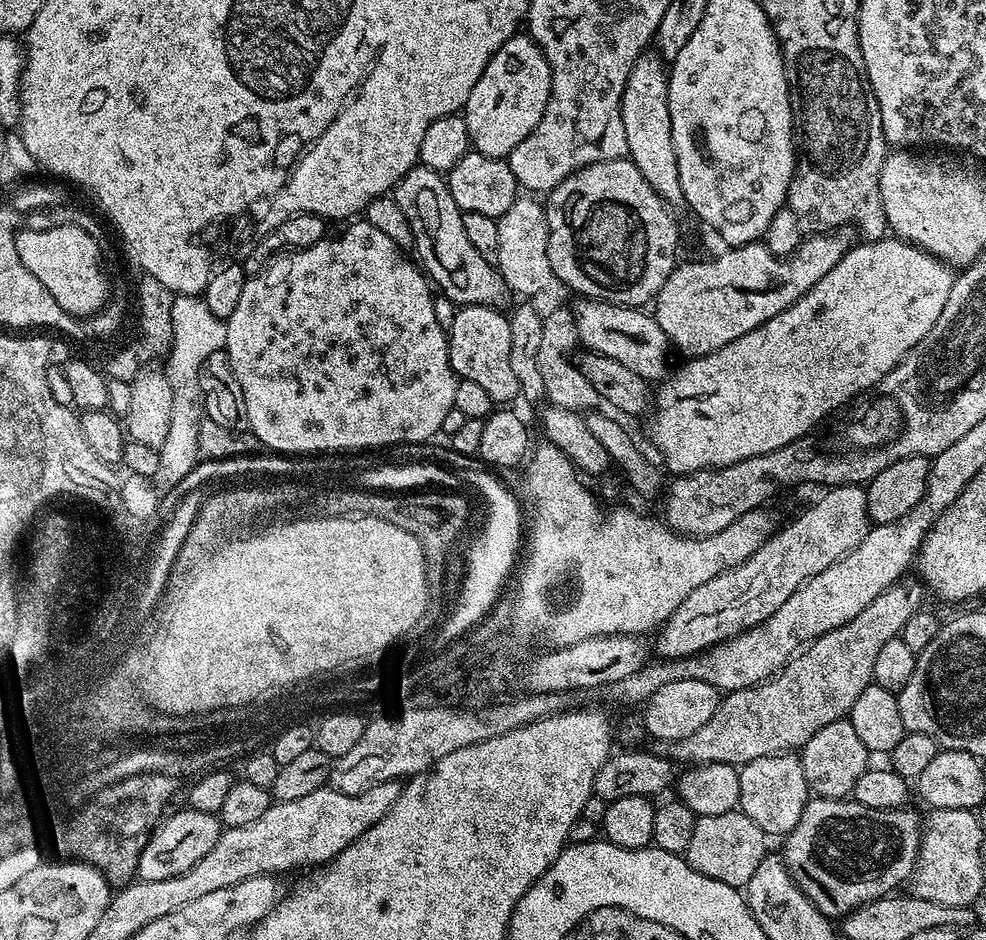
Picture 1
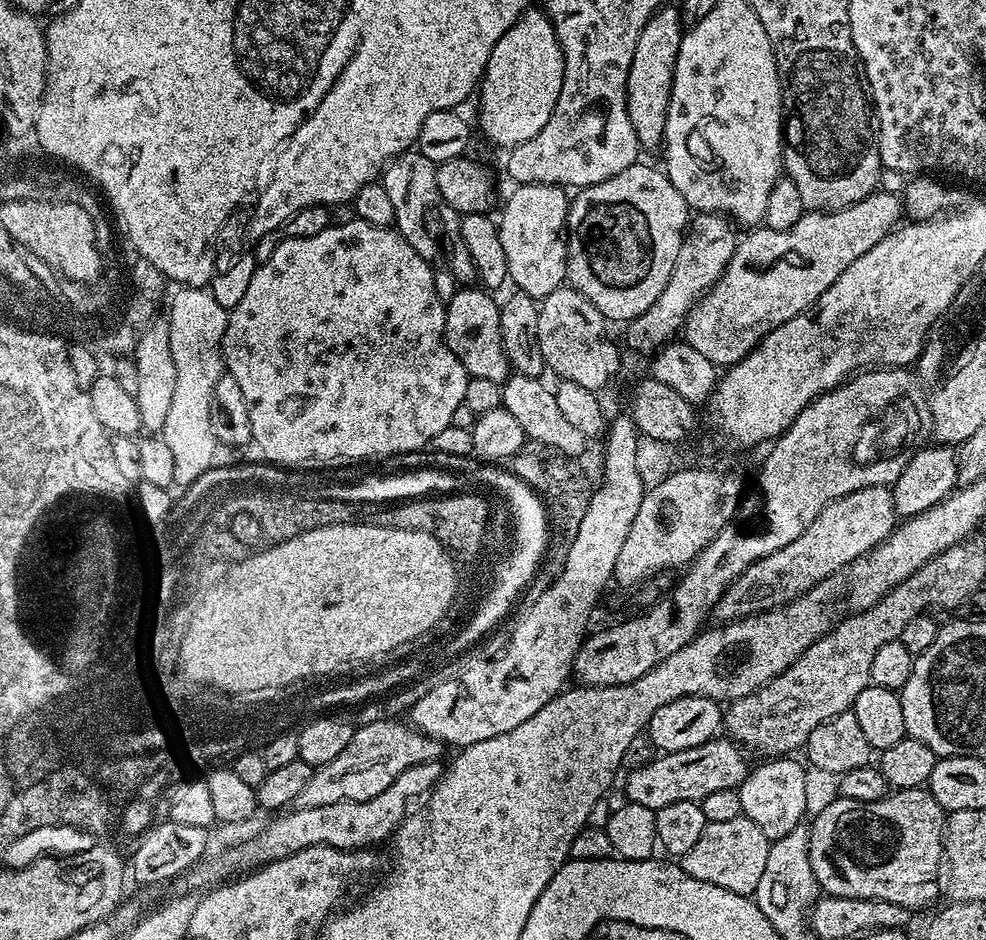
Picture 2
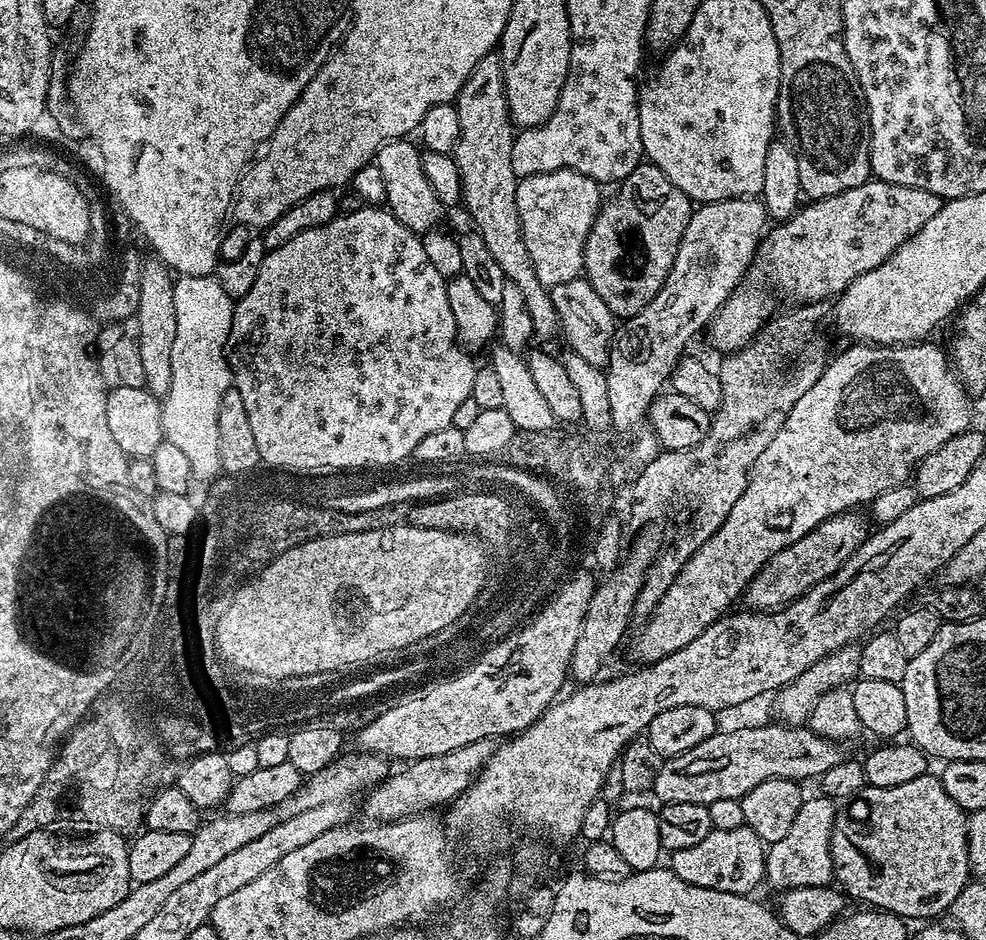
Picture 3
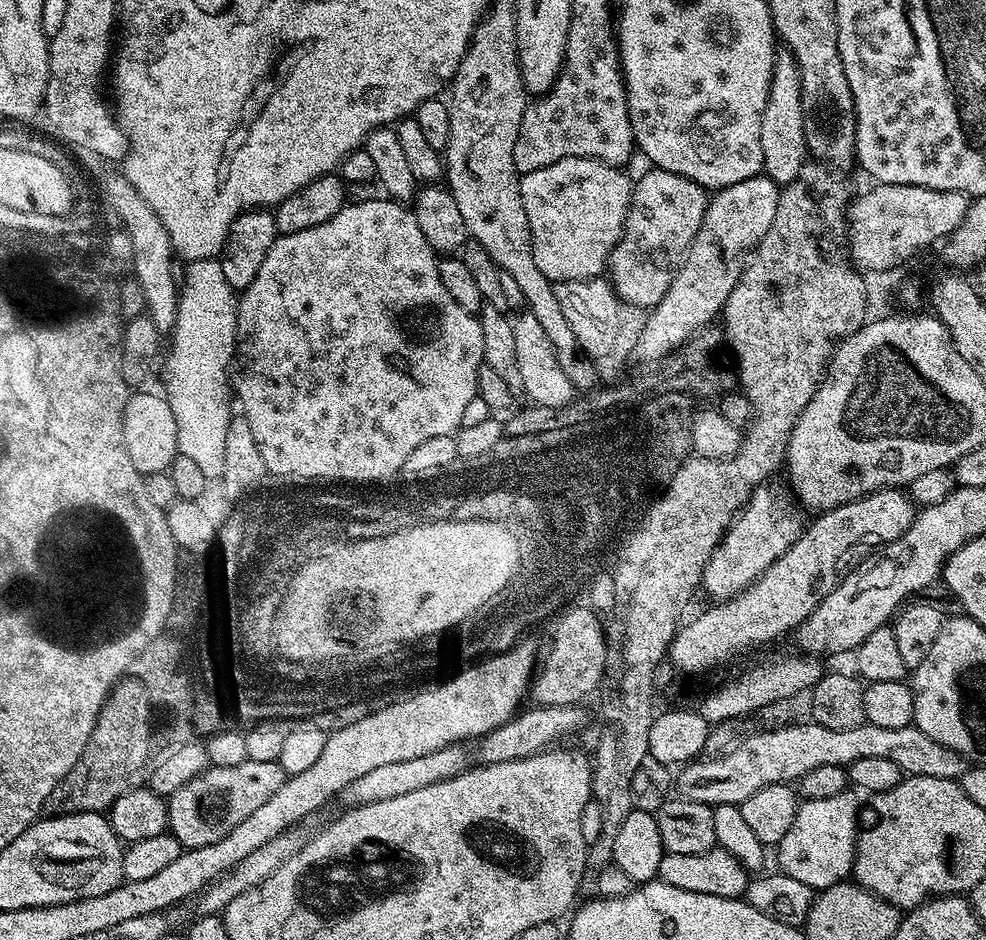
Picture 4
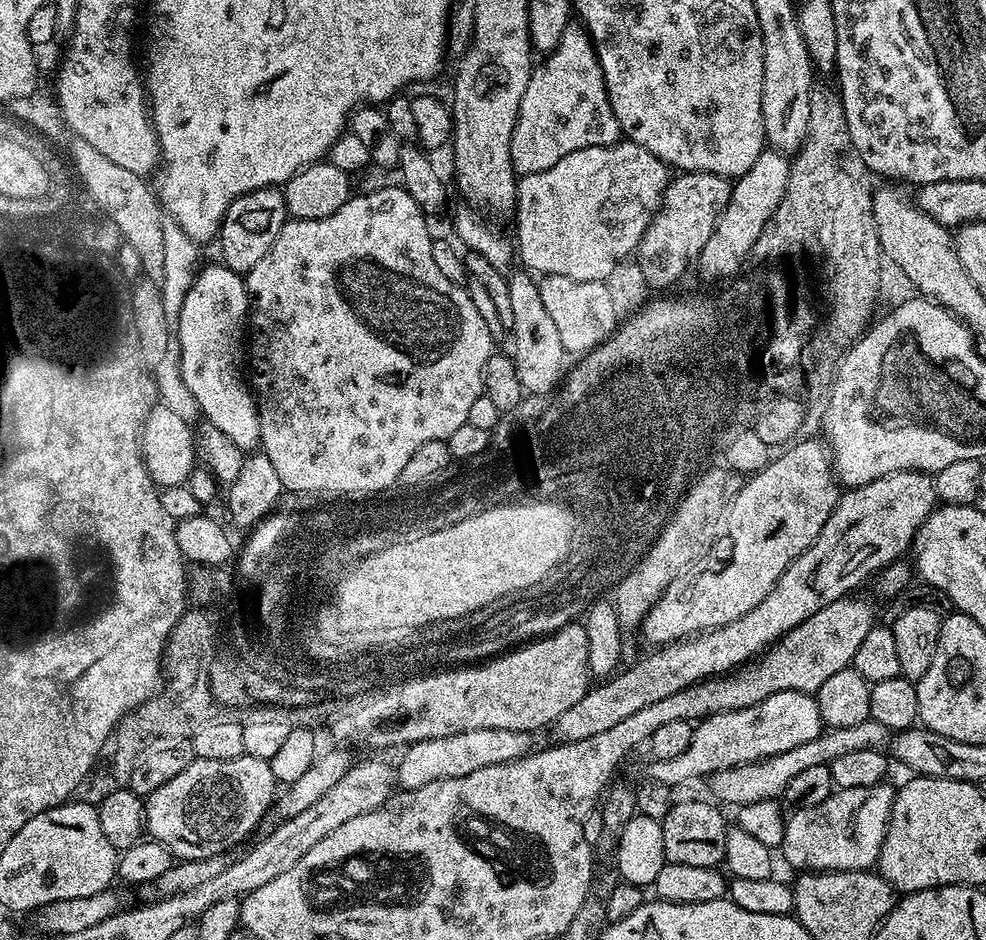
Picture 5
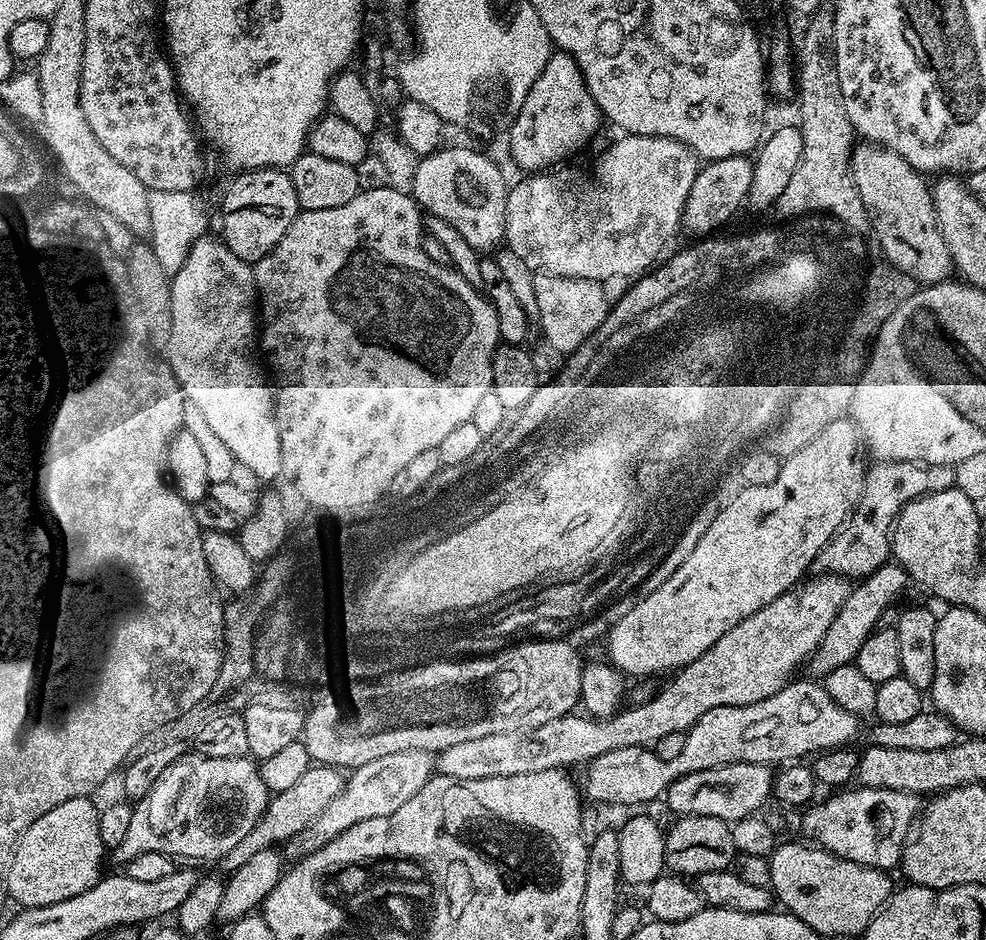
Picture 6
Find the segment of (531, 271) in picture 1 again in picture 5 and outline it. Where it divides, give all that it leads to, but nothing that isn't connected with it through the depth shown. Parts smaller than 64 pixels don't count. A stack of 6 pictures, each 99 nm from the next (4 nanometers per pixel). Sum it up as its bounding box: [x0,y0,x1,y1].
[514,138,670,281]

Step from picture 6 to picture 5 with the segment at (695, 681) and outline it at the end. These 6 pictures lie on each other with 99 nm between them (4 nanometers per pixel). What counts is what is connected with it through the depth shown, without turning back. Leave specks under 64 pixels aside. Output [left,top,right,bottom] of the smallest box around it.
[394,730,533,792]

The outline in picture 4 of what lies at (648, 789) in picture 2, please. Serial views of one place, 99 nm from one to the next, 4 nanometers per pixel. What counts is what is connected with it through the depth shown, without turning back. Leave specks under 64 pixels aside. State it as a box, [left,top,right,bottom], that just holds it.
[674,722,970,806]

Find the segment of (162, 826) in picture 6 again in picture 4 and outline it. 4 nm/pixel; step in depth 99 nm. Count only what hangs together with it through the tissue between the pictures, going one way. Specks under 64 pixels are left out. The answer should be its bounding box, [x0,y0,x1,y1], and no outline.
[167,760,286,849]

